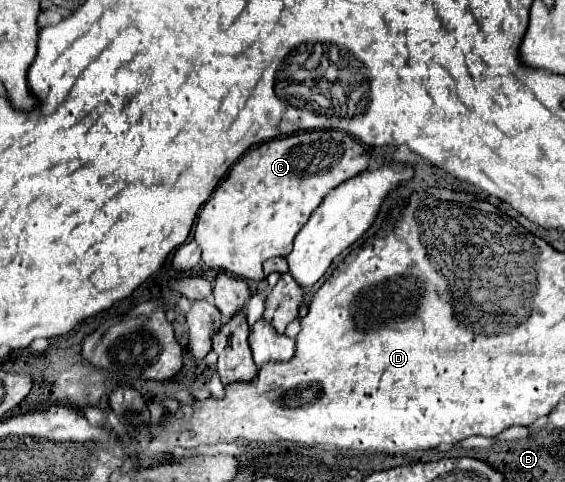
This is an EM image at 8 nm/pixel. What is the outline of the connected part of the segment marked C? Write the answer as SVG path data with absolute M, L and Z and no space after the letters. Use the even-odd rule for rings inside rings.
M319 129L255 145L231 167L231 171L225 175L215 193L199 211L195 225L195 241L199 241L199 247L203 251L203 263L209 269L227 271L235 277L255 281L263 279L263 261L271 257L287 257L293 249L295 235L307 223L307 217L319 207L319 201L323 201L323 197L335 185L367 169L369 159L369 151L345 131Z

